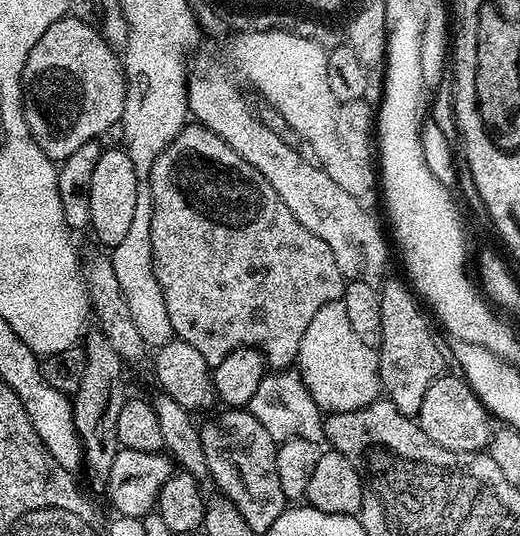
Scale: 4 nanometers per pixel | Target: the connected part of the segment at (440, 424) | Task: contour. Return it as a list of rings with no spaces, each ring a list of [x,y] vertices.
[[[456,373],[439,375],[430,385],[430,389],[426,389],[418,422],[430,441],[451,451],[483,451],[487,448],[494,430],[493,416],[472,391],[467,380]]]

